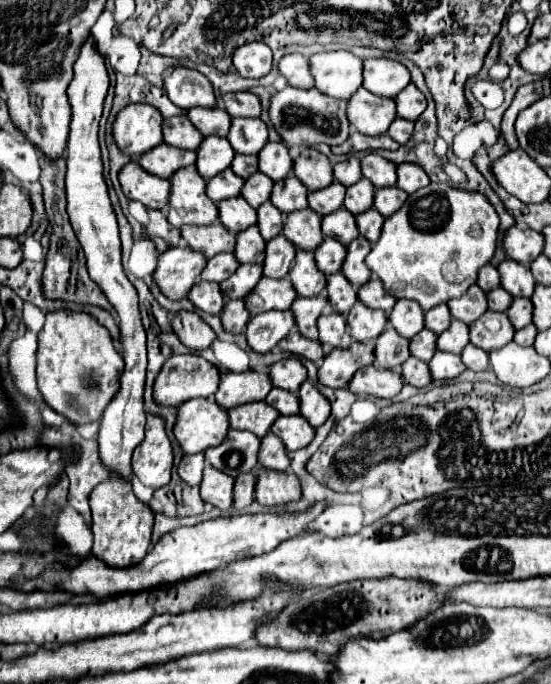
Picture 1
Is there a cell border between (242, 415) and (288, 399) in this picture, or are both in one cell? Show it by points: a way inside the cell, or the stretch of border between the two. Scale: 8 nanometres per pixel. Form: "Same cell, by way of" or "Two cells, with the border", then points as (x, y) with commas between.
Two cells, with the border (265, 401), (267, 404), (269, 404), (270, 407), (275, 408), (275, 410), (277, 410), (277, 412), (280, 415)

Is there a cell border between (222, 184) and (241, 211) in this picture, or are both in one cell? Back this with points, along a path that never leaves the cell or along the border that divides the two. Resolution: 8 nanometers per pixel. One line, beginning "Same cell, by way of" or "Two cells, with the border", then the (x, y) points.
Two cells, with the border (216, 203), (221, 202), (221, 200), (226, 200), (227, 198), (234, 198), (240, 195)

